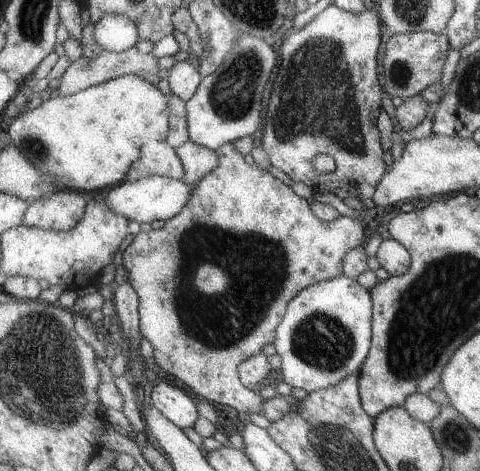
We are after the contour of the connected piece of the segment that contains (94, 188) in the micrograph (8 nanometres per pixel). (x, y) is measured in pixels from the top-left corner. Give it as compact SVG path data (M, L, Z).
M129 74L115 80L109 80L105 84L87 88L75 96L57 96L47 102L43 102L37 110L29 112L23 110L13 124L9 126L11 144L17 146L33 164L37 170L41 170L47 176L57 176L57 184L81 192L87 196L95 196L99 192L107 192L109 188L115 188L127 180L127 174L131 172L131 166L141 158L143 146L149 142L167 142L171 134L171 96L163 94L157 84Z

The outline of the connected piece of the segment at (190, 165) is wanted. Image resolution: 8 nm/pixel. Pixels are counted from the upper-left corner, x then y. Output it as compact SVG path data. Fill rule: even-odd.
M191 140L185 142L177 152L183 158L183 164L185 164L185 170L187 170L183 180L189 182L189 184L199 184L211 172L215 172L221 164L219 152L215 152L213 148L201 146L197 142L191 142Z

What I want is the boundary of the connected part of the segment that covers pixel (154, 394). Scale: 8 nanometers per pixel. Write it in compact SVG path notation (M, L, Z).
M161 382L149 390L149 402L153 402L169 420L173 420L183 430L195 428L197 420L201 418L195 400L187 392L167 382Z

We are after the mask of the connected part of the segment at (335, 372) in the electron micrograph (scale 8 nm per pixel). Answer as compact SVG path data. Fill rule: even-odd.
M341 276L329 282L315 284L307 290L303 290L287 310L287 316L283 324L277 330L277 342L275 350L283 358L281 364L281 376L285 382L289 382L295 388L303 388L305 392L313 394L319 390L335 388L341 382L347 380L347 376L353 376L355 372L361 372L363 364L367 362L367 356L373 348L373 320L375 320L375 298L371 290L365 290L357 280L349 276Z

